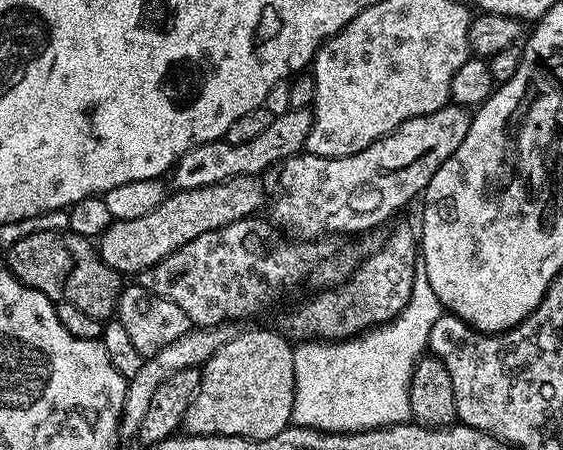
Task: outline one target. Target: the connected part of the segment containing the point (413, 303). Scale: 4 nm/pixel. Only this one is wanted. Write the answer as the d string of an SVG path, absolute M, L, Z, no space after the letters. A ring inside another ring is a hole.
M418 270L413 282L413 292L404 309L398 313L396 319L389 323L383 323L380 327L372 328L362 334L353 336L352 339L340 341L305 341L309 343L297 343L293 348L293 360L295 361L295 401L293 402L292 422L298 427L310 427L316 431L370 431L376 427L390 427L400 423L410 422L409 414L409 386L411 385L411 373L413 366L422 355L426 354L431 337L431 325L439 321L443 314L443 308L439 297L435 297L435 289L431 289L431 281L427 281L425 270Z

